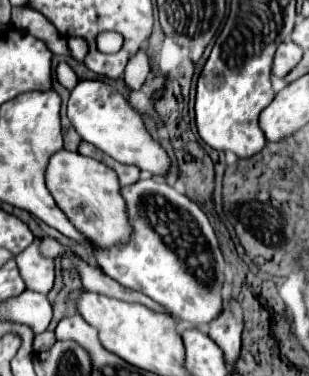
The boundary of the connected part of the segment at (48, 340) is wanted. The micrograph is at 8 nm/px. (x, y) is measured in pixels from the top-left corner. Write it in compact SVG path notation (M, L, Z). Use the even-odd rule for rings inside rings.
M44 331L42 335L36 335L36 337L34 337L34 353L38 353L38 351L48 351L54 343L56 343L54 331Z

